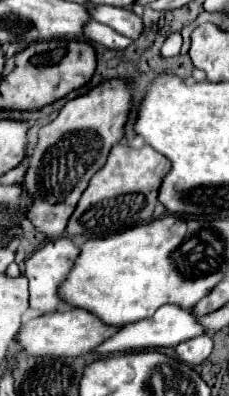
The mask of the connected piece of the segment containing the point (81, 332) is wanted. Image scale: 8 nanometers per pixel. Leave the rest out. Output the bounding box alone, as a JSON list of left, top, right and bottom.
[17,309,117,357]

